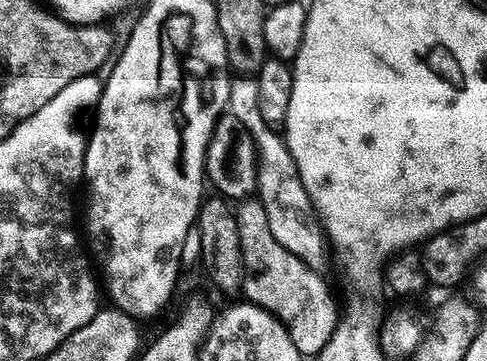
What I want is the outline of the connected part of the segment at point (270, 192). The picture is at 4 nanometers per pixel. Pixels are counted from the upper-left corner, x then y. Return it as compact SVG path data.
M236 77L231 80L227 110L234 117L238 117L238 121L242 121L256 147L254 195L259 199L262 209L266 209L266 222L270 224L270 233L274 233L276 240L285 249L290 249L294 257L298 257L306 265L316 267L316 251L323 247L325 250L326 236L298 177L294 157L287 142L282 138L281 132L275 127L268 127L266 121L262 121L262 113L258 113L258 85L255 78Z

